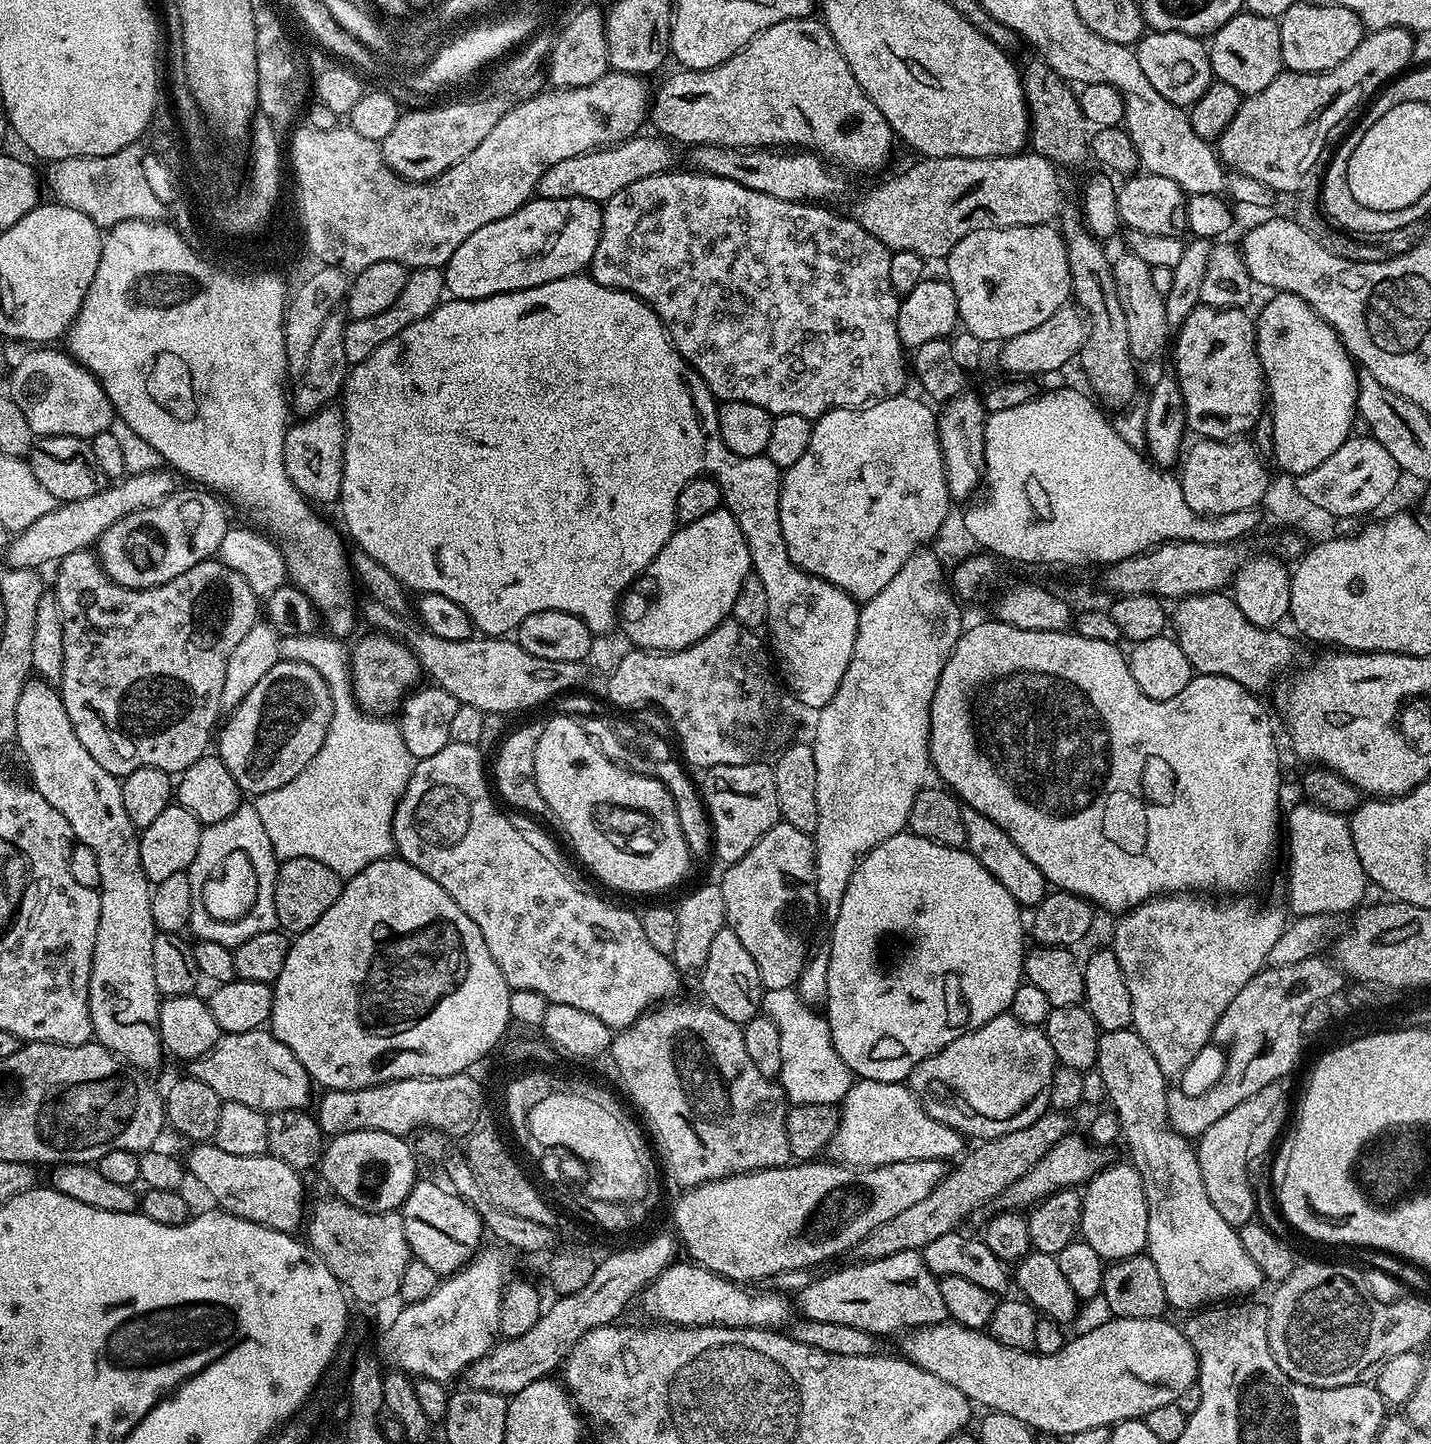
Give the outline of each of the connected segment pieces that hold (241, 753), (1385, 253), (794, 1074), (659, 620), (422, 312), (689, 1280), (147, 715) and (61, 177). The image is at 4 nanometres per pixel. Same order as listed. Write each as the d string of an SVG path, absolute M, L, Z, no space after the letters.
M282 658L266 670L266 675L257 682L254 690L250 690L250 694L246 694L246 698L242 698L239 706L227 717L228 721L223 721L224 729L222 724L218 732L219 758L226 762L226 770L234 774L234 782L238 782L241 793L259 794L278 790L278 786L286 786L290 778L298 778L298 774L310 766L314 754L322 750L331 717L332 691L326 686L322 674L306 662Z
M1365 94L1360 97L1360 100L1345 109L1343 116L1340 116L1339 120L1336 120L1335 124L1332 124L1330 128L1325 132L1324 139L1321 140L1318 158L1314 158L1312 164L1309 164L1304 176L1301 177L1300 185L1296 185L1296 188L1291 188L1288 192L1290 200L1292 200L1292 212L1290 212L1290 218L1296 225L1301 227L1317 242L1318 246L1322 246L1325 250L1329 250L1330 253L1335 254L1338 258L1345 258L1347 261L1354 262L1378 262L1392 260L1396 257L1395 252L1386 250L1384 242L1380 242L1382 238L1380 235L1376 235L1373 238L1359 238L1350 235L1342 230L1337 230L1328 220L1323 216L1323 212L1320 209L1320 184L1324 180L1324 172L1328 168L1328 164L1332 159L1332 153L1335 152L1339 143L1348 135L1348 133L1355 127L1357 118L1359 117L1359 111L1361 111L1369 102L1371 96Z
M795 987L765 991L762 1012L778 1026L778 1038L782 1038L782 1070L778 1083L785 1097L792 1104L839 1105L852 1089L854 1074L842 1062L838 1050L834 1050L827 1019L818 1016L813 1005L807 1004Z
M727 507L717 508L698 522L680 524L650 566L620 597L619 631L629 645L649 652L694 646L731 617L734 598L738 598L738 590L751 572L748 543Z
M414 268L408 273L406 286L402 286L402 294L398 294L396 301L387 308L382 310L382 314L373 314L371 318L358 318L357 320L349 319L346 326L346 338L342 338L342 350L346 350L346 358L349 365L360 364L382 342L390 342L394 334L406 330L414 322L426 318L445 299L446 289L444 287L444 274L438 268Z
M677 1262L662 1270L658 1278L643 1289L644 1312L649 1321L678 1328L766 1328L780 1330L793 1319L794 1304L780 1292L747 1292L735 1280L728 1280L695 1262Z
M88 550L66 554L66 558L62 558L55 565L54 571L54 595L58 602L58 610L62 614L62 646L66 646L66 662L62 666L58 691L66 706L66 714L70 714L70 722L78 734L78 742L82 742L86 750L90 750L90 758L94 758L94 762L98 762L102 770L117 778L129 776L142 766L154 766L169 774L179 774L194 766L194 762L198 762L198 758L202 758L209 751L208 743L211 740L213 743L214 729L222 716L220 699L222 681L226 678L226 658L230 658L230 653L238 647L238 641L249 632L250 626L258 623L258 597L254 590L250 590L250 582L246 582L240 574L230 570L230 566L226 566L220 559L213 558L198 562L198 566L190 566L186 574L178 574L178 578L170 578L170 582L165 584L153 588L127 588L118 586L118 582L111 580L104 573L104 567L100 565L99 559L94 558L93 553Z
M139 143L126 146L114 154L105 156L79 156L54 160L42 172L42 184L53 201L65 204L74 210L82 210L101 230L107 230L118 222L127 220L163 221L166 205L158 200L157 195L146 182L142 174L142 162L145 149Z

